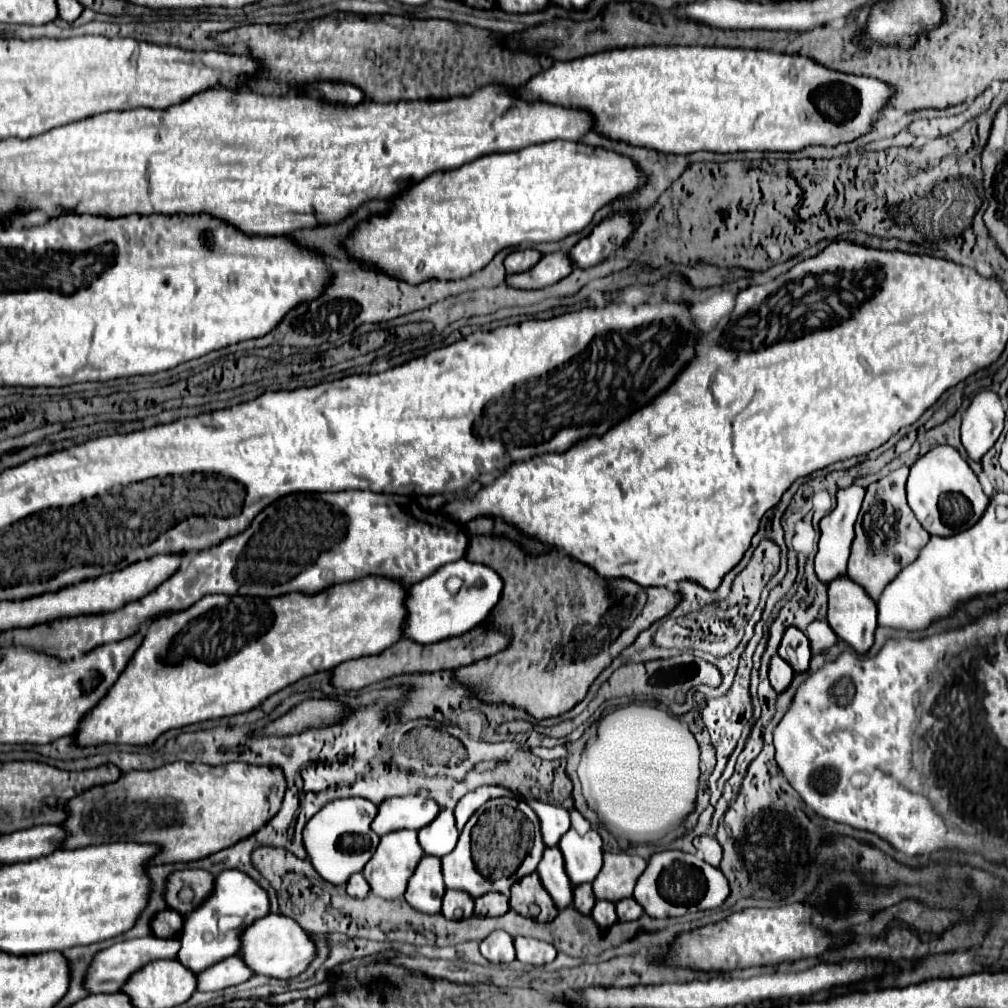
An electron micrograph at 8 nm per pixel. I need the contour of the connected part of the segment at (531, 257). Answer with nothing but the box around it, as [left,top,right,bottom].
[504,249,540,273]

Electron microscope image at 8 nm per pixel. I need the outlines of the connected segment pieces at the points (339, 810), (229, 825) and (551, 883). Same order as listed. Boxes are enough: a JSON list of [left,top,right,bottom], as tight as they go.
[[304,797,380,885],[62,763,286,865],[538,847,572,909]]

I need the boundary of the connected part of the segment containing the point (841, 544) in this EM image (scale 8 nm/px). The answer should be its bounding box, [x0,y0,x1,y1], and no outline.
[816,485,864,583]

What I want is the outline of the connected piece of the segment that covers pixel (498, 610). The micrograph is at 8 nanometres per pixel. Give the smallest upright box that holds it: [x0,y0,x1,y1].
[456,535,682,719]

